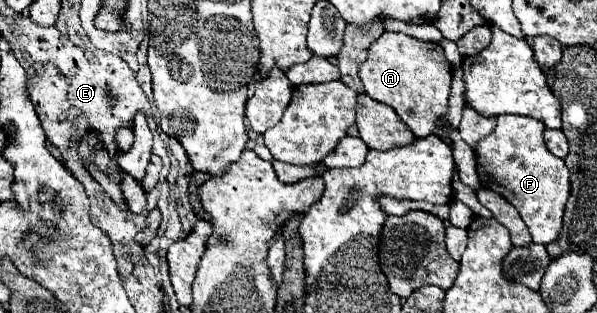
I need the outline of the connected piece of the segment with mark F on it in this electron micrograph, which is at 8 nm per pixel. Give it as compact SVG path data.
M500 115L496 129L476 147L478 175L482 187L488 187L512 203L526 223L532 243L548 245L562 227L564 203L568 199L568 169L564 161L550 155L544 145L542 123L534 117Z

